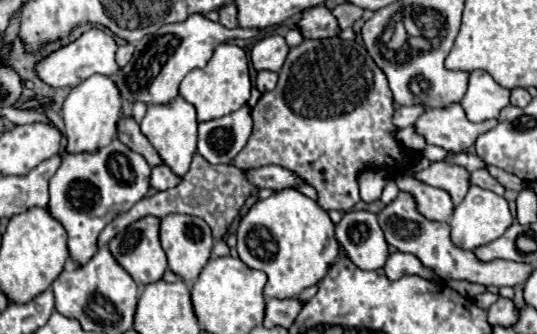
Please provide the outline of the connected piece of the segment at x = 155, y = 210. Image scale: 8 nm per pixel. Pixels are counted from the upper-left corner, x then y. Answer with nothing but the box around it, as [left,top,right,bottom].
[98,155,256,247]

